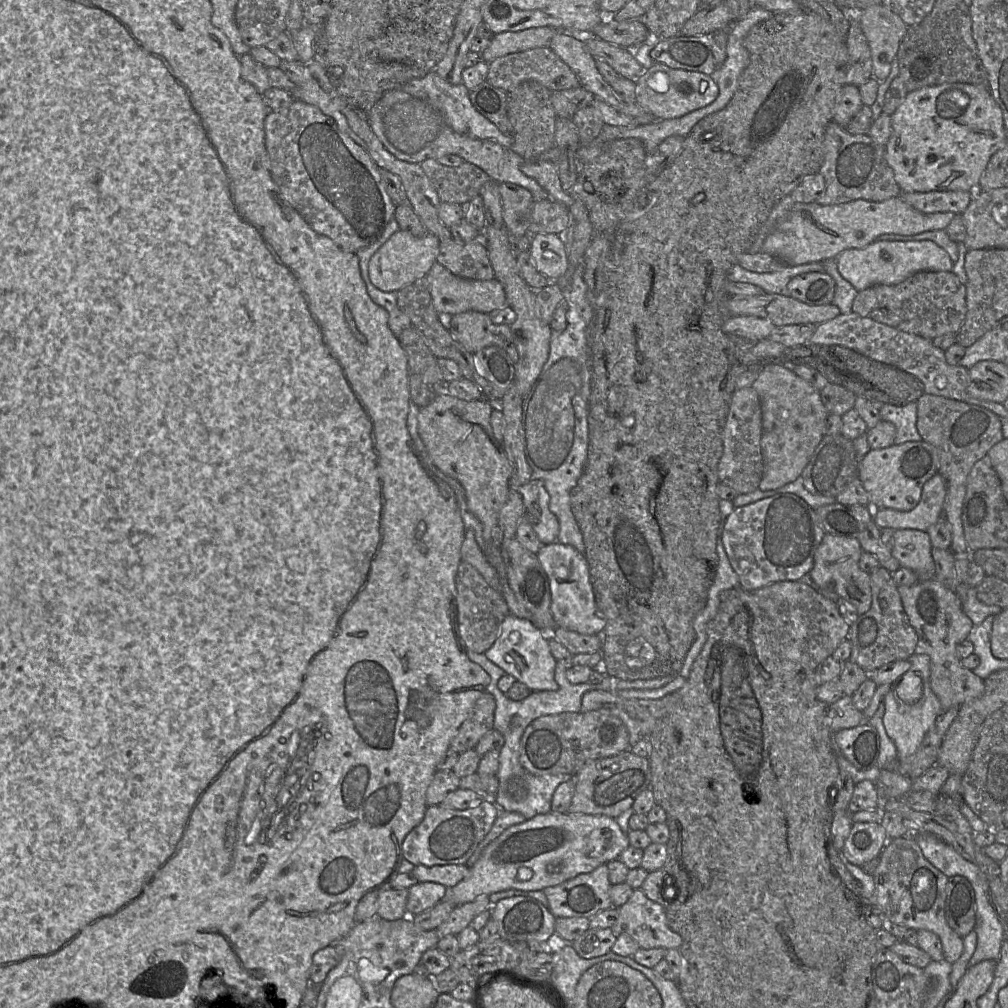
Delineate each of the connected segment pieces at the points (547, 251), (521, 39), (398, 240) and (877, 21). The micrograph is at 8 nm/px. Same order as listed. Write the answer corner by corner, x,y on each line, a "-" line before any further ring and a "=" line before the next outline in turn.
535,234
531,236
529,251
536,269
550,282
557,280
568,269
563,235
=
537,27
537,28
529,28
522,31
510,31
510,32
501,32
490,39
490,44
488,48
481,54
482,59
486,63
490,63
493,60
516,52
522,52
526,50
530,50
533,48
541,48
548,47
552,38
560,32
559,29
553,27
=
399,229
371,257
368,264
369,280
378,289
398,292
426,276
436,262
438,252
439,240
435,235
427,233
423,237
416,237
=
882,4
860,10
859,16
871,52
872,77
885,81
891,72
892,61
897,58
908,26

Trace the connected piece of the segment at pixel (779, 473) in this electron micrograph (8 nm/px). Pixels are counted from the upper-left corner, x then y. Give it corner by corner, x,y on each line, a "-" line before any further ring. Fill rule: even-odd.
767,364
752,384
761,402
763,476
762,491
774,490
796,480
825,435
829,414
818,391
786,364

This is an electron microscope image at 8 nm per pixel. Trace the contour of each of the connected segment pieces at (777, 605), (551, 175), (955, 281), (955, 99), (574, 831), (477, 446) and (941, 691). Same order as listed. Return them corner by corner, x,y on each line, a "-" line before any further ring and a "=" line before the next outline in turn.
780,581
753,591
760,608
774,621
781,636
781,653
795,660
810,670
815,669
828,657
832,656
838,646
848,639
850,624
842,617
835,602
816,592
808,584
800,581
=
535,81
519,84
508,92
507,115
512,126
512,149
524,159
521,171
534,179
547,192
550,199
568,208
574,198
561,186
557,163
540,160
542,153
556,146
555,122
558,116
551,102
551,91
=
921,271
895,285
875,285
858,291
852,312
861,317
894,327
927,339
956,334
966,313
966,286
953,272
=
944,83
935,86
926,86
908,92
903,103
891,115
892,133
885,145
886,160
894,172
894,178
903,193
930,192
930,191
969,191
975,192
979,179
987,167
990,158
1005,144
1007,132
1004,126
1003,114
990,94
988,88
967,83
=
552,810
537,814
522,823
510,826
494,839
469,869
468,876
450,888
442,900
460,906
481,895
509,889
544,890
618,859
629,845
627,832
621,829
616,818
601,814
560,813
=
441,391
429,404
420,407
417,422
418,433
428,453
424,455
424,463
443,481
444,477
453,477
461,484
469,510
483,525
486,559
502,579
507,578
507,574
501,554
503,537
498,520
508,498
513,466
491,426
494,407
487,398
467,401
=
936,579
917,581
911,586
898,586
904,610
918,636
917,651
929,656
930,687
940,701
941,710
959,708
985,690
984,679
964,668
956,656
956,646
965,640
973,627
963,612
958,596

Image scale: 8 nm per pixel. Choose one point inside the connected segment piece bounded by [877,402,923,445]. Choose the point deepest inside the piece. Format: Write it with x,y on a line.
904,418

